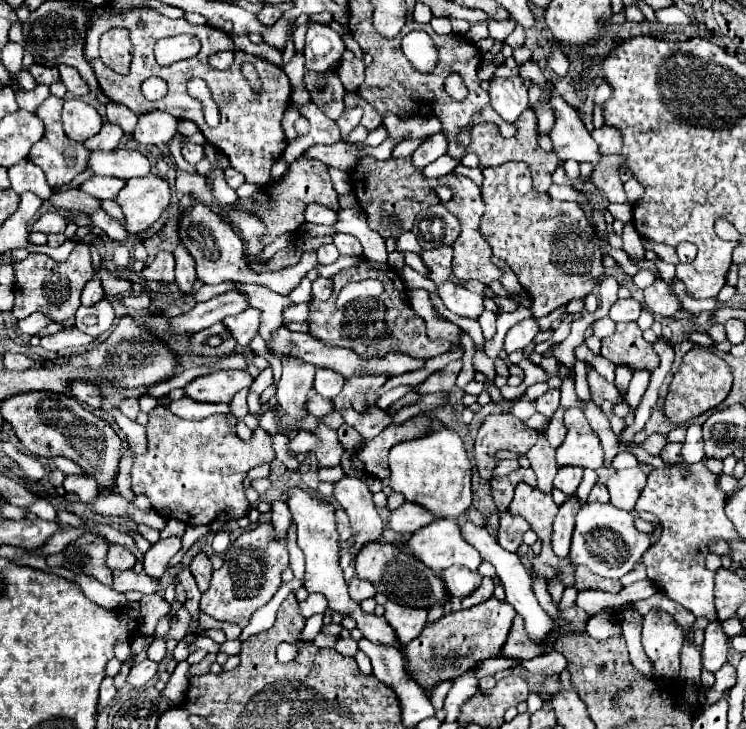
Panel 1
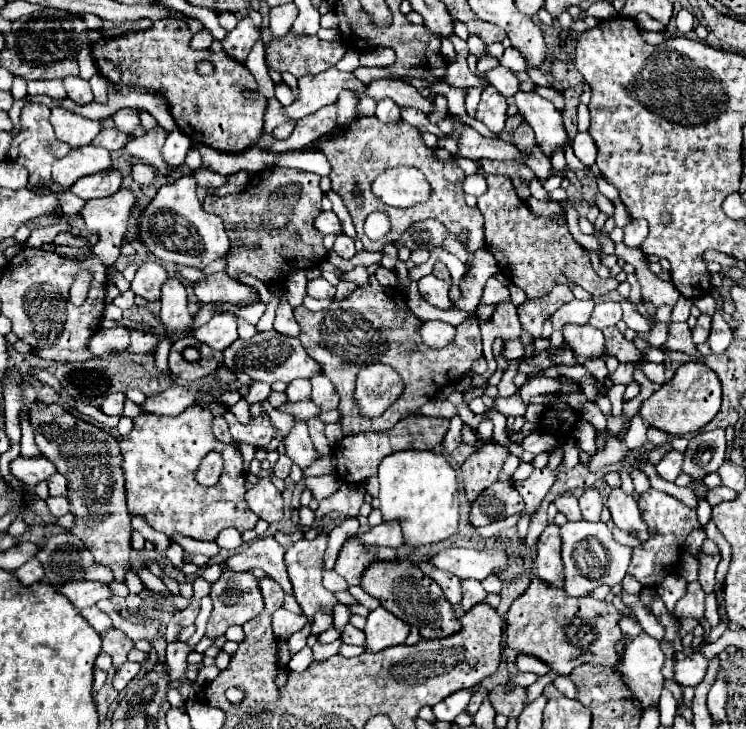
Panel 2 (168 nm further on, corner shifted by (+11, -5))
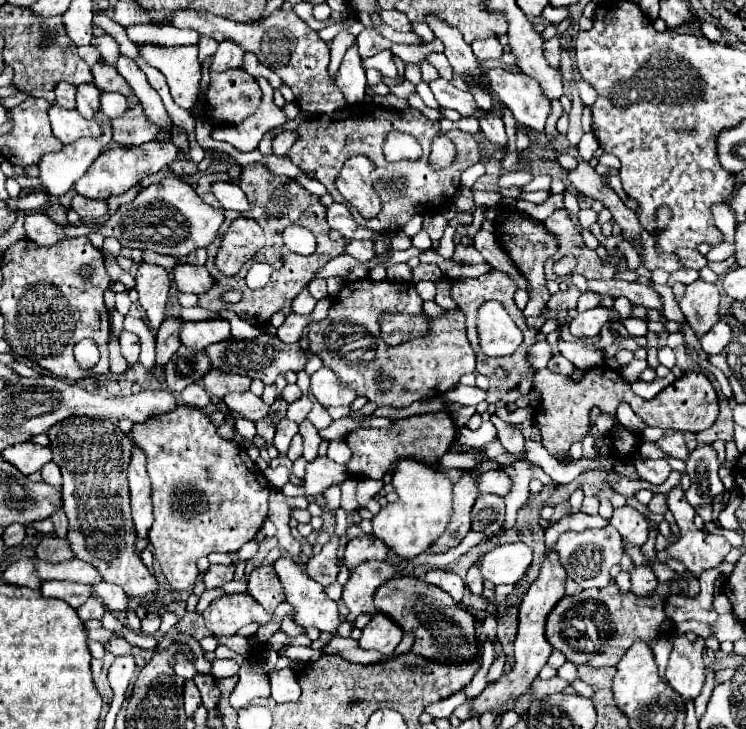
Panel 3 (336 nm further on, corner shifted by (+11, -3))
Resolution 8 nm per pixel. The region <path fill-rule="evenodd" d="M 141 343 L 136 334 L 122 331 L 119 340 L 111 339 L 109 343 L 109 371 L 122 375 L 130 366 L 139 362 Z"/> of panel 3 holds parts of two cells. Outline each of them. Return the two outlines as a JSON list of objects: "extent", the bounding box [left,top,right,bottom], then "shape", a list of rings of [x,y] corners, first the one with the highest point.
[{"extent":[119,329,141,367],"shape":[[[124,329],[119,338],[119,348],[121,357],[125,358],[125,362],[128,363],[128,367],[133,366],[136,362],[139,362],[141,343],[136,334]]]},{"extent":[109,339,128,375],"shape":[[[111,339],[109,343],[109,371],[122,375],[128,370],[128,363],[121,357],[119,340]]]}]

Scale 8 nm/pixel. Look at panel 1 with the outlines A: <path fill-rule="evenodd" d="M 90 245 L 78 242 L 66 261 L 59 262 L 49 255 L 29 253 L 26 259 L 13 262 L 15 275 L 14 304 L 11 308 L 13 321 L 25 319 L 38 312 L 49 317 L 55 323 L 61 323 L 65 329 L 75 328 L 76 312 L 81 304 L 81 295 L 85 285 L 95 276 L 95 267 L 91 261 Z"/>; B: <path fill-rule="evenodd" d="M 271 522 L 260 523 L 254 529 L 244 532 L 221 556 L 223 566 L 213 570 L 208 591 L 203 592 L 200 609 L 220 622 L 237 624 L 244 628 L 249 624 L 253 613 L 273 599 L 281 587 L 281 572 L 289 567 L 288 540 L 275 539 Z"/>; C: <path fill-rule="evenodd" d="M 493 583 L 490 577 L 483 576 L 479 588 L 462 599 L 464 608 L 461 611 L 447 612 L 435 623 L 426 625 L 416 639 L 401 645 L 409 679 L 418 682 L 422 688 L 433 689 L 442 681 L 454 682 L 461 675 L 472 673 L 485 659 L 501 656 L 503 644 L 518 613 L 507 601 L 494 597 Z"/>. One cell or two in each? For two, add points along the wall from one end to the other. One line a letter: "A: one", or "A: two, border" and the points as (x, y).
A: one
B: one
C: two, border (493, 597), (478, 603), (464, 608)

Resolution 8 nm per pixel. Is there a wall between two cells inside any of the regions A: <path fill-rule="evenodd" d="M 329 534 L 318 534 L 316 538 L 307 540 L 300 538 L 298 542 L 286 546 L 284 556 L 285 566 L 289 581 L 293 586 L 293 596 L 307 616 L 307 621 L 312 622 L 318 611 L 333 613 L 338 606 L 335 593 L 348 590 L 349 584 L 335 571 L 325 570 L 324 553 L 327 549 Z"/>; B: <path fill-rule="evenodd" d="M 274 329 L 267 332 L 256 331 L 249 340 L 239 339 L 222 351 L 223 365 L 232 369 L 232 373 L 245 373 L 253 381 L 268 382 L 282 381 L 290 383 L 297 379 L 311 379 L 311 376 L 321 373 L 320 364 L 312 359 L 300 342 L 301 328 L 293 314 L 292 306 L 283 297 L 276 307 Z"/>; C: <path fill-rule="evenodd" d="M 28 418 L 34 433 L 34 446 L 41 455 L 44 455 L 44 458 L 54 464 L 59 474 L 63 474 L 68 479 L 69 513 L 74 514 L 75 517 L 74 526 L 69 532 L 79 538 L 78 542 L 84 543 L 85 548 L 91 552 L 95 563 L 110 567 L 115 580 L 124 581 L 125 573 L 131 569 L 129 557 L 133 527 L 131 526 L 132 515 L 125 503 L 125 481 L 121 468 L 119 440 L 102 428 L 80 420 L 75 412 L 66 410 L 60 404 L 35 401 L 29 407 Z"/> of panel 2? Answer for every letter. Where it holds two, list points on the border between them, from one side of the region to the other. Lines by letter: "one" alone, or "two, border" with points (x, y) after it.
A: two, border (325, 570), (322, 573), (322, 583), (334, 593)
B: two, border (273, 330), (275, 329), (281, 334), (298, 337)
C: one

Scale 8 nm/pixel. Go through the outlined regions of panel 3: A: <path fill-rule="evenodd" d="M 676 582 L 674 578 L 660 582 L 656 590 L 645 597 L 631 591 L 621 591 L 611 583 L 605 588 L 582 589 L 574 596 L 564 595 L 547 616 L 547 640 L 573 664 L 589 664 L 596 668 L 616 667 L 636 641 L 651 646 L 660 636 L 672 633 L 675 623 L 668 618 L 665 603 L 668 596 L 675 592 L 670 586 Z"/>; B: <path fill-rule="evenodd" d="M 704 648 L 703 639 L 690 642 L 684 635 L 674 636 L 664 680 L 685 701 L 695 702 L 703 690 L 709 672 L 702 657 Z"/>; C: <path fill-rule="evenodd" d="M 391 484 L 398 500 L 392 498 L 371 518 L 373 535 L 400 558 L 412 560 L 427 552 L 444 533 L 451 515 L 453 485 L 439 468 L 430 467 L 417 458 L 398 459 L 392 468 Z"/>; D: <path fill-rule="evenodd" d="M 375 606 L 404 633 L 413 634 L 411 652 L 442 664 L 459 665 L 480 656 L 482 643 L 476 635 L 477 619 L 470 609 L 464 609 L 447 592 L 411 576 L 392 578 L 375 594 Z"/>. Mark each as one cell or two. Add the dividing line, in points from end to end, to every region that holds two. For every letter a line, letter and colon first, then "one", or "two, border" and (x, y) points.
A: one
B: one
C: one
D: one

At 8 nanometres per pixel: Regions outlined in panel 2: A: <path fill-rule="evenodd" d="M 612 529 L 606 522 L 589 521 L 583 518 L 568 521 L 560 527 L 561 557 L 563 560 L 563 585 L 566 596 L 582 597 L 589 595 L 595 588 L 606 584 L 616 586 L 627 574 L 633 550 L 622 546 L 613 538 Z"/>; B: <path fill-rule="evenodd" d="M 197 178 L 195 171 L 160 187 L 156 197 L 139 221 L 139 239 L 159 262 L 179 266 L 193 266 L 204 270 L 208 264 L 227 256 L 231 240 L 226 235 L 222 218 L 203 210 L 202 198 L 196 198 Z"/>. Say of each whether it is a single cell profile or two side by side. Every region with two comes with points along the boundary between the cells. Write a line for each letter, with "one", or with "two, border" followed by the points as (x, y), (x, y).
A: one
B: one

